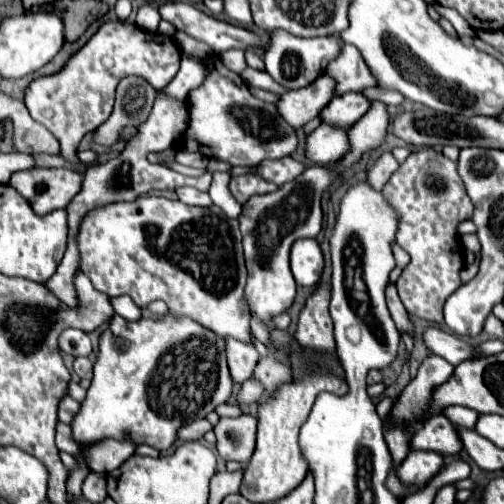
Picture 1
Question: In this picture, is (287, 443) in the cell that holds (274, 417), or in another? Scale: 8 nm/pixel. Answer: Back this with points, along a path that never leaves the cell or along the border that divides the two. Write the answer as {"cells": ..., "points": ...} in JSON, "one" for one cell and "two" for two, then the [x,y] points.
{"cells":"one","points":[[280,431]]}

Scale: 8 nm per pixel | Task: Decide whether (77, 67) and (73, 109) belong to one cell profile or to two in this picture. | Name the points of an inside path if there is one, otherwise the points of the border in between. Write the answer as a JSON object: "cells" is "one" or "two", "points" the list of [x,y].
{"cells":"one","points":[[71,88]]}

